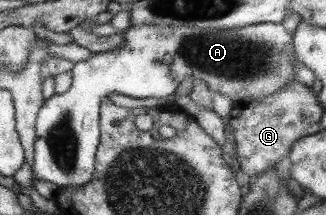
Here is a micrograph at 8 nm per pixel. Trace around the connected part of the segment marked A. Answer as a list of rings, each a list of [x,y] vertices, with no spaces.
[[[265,22],[257,25],[242,26],[242,28],[230,28],[230,30],[200,30],[198,26],[156,26],[156,24],[142,24],[142,26],[130,26],[124,31],[124,42],[110,52],[96,53],[90,56],[84,62],[74,63],[72,68],[72,84],[68,91],[62,94],[54,94],[46,99],[42,108],[38,111],[36,120],[36,142],[34,142],[34,162],[32,162],[32,186],[36,186],[36,181],[46,181],[57,184],[59,187],[76,188],[88,185],[93,180],[93,174],[96,172],[97,148],[101,142],[101,102],[108,98],[110,92],[118,92],[131,96],[132,98],[167,98],[176,92],[176,88],[181,84],[186,76],[192,76],[194,82],[202,81],[208,85],[210,90],[218,90],[219,95],[228,96],[232,100],[254,100],[254,98],[264,97],[270,93],[278,92],[284,85],[295,79],[293,64],[296,61],[296,50],[294,50],[294,40],[290,32],[281,24],[272,24]]]

